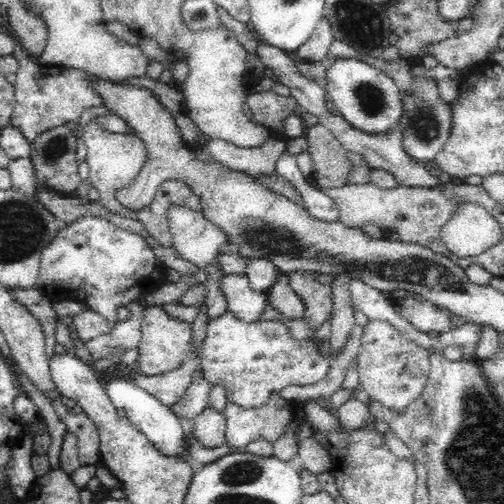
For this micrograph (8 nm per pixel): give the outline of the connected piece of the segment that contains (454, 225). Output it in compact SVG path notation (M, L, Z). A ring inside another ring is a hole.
M462 206L442 226L442 242L460 258L480 256L502 240L496 220L480 206Z

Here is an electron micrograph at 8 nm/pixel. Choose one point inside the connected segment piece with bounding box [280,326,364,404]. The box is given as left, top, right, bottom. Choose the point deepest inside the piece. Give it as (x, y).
(325, 389)

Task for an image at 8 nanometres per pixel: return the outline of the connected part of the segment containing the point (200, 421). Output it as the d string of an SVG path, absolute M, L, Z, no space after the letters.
M208 406L202 414L194 418L194 436L200 440L204 448L220 448L228 444L226 428L228 428L226 414L214 410L212 406Z

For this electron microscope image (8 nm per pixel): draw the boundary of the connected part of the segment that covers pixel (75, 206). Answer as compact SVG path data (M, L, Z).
M36 192L34 200L44 204L46 210L50 210L64 224L78 222L78 218L86 218L86 216L96 216L96 218L104 218L104 220L112 222L120 230L134 230L134 234L146 234L144 232L146 228L142 226L142 222L132 220L132 218L124 218L118 214L116 216L108 214L106 208L102 208L100 204L90 204L88 198L78 200L78 196L60 196L54 192Z

